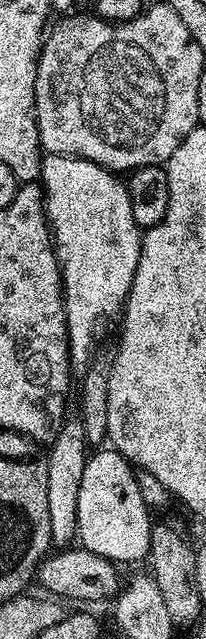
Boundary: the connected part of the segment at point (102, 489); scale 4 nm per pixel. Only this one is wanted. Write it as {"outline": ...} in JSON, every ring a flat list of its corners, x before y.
{"outline":[[104,449,89,454,86,469,82,469,76,522,79,546,117,565,147,560,154,519,148,516,151,514,146,501,142,501,142,489,138,489,135,481,133,464,115,449,100,450]]}

